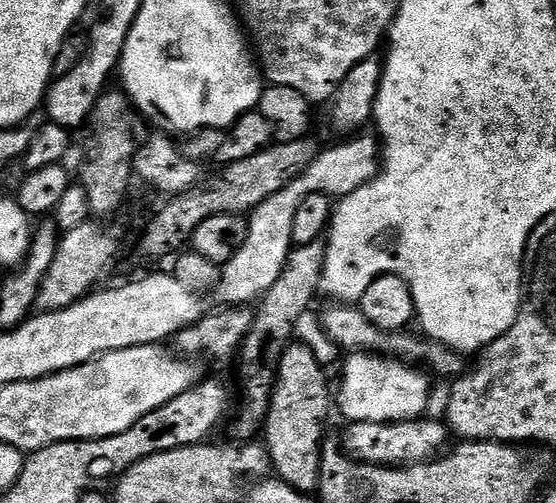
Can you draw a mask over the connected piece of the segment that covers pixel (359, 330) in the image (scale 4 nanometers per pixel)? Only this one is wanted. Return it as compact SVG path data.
M335 303L323 313L323 329L327 332L327 337L331 341L336 341L344 351L356 351L367 353L378 353L386 355L389 358L402 359L408 363L421 363L431 365L430 372L432 374L440 373L443 377L455 379L464 372L464 358L455 350L443 345L440 341L432 341L426 336L418 335L414 337L411 331L388 331L386 329L378 329L364 315L362 308L356 307L351 303Z

